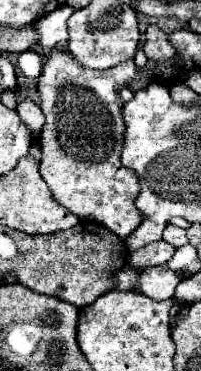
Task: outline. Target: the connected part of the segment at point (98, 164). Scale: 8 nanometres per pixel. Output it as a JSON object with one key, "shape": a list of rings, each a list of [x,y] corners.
{"shape":[[[53,51],[47,63],[43,65],[41,77],[37,81],[41,111],[45,115],[45,125],[37,135],[37,143],[41,149],[39,173],[45,179],[53,199],[69,209],[79,219],[93,219],[107,227],[117,237],[125,239],[133,233],[143,221],[143,213],[135,207],[135,199],[139,197],[139,179],[133,169],[127,169],[119,155],[125,139],[125,121],[121,115],[123,99],[119,95],[119,86],[130,83],[133,73],[137,75],[137,67],[133,59],[107,70],[85,69],[67,53]]]}

